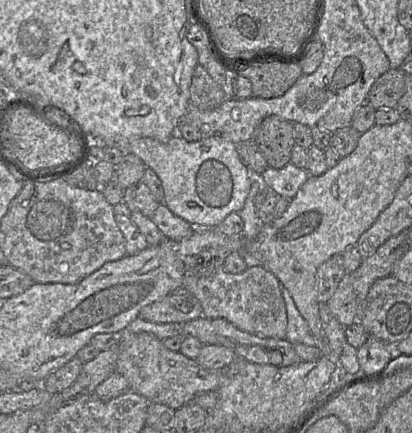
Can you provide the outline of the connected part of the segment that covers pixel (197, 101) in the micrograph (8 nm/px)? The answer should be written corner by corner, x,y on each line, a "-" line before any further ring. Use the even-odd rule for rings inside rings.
197,64
190,84
189,105
201,111
209,111
225,100
222,86
213,80
203,65

